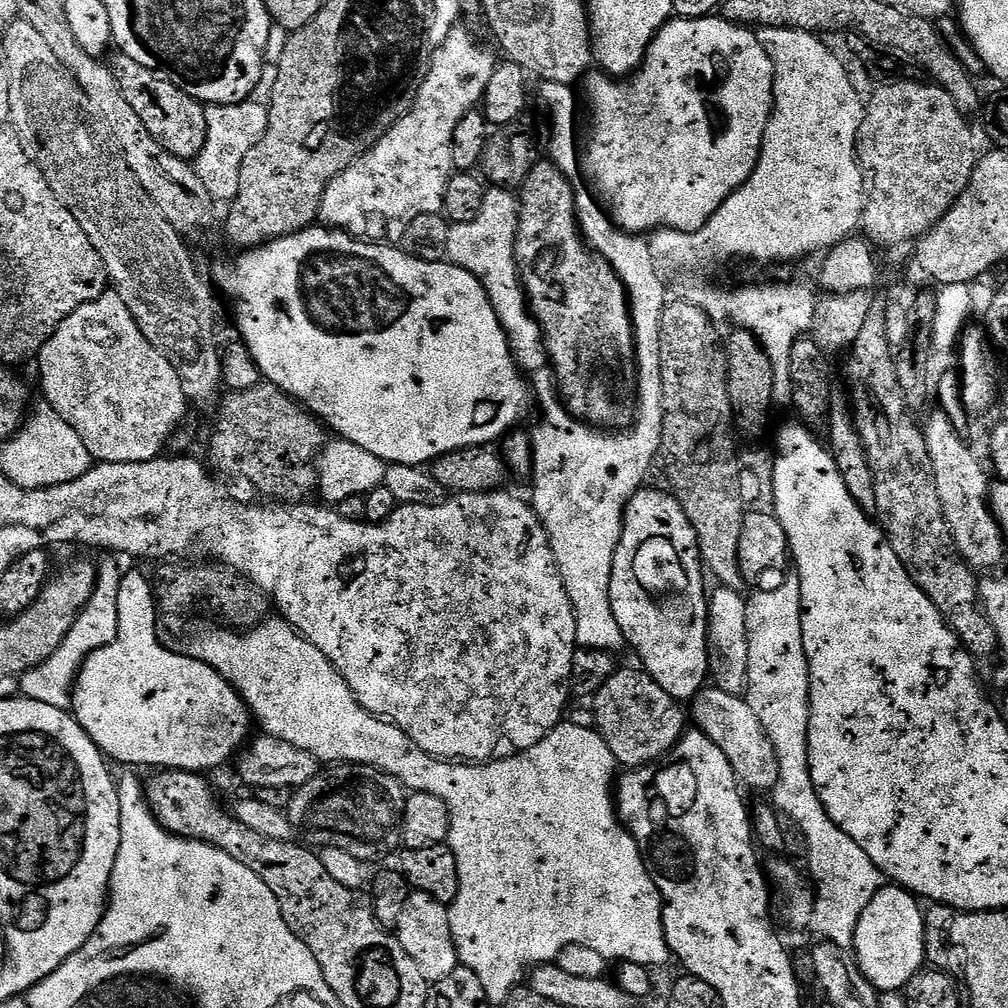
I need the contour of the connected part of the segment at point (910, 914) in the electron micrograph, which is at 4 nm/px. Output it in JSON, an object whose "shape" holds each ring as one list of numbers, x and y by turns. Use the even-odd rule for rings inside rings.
{"shape":[[885,886,862,910,862,918,858,918,856,939,854,941,854,959,860,965,862,974,877,990,884,994,896,994,905,988,914,978,914,974,925,967,924,960,924,916,920,913,921,901,913,896,907,888,899,886]]}

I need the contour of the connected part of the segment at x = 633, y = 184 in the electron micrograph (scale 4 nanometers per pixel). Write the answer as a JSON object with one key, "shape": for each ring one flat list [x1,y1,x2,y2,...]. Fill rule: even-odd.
{"shape":[[716,14,698,20,669,19,656,31,635,72,627,78,613,78,592,70,583,77,583,84,582,100,588,103,588,149,582,152,582,172,622,232,649,234,655,228,696,232,756,169,772,113,774,74,751,27,731,24]]}

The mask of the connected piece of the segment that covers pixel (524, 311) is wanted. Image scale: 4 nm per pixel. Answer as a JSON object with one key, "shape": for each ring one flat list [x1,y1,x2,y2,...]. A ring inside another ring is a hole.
{"shape":[[489,187,484,193,484,205,482,205,480,212,472,222,462,222,461,224,452,224,448,229,448,241,446,242,445,250,447,252,447,259,451,263,456,264,460,268,466,269,470,274,474,274,480,279,480,285,488,292,488,298,492,303,496,316,500,320,500,325,504,327,504,333,508,335,508,342,512,346,512,358,516,361,516,367,520,369,521,373,527,374,530,378,538,378,538,376,532,376,538,374,540,370,547,370,550,366,548,359,548,347,544,345,544,330,536,322,535,316,530,311,529,301,526,299,526,293,524,291,524,285,520,282,520,272,516,268,516,226,520,221,520,214,518,211,518,200,515,195,512,196,504,188,492,188]]}

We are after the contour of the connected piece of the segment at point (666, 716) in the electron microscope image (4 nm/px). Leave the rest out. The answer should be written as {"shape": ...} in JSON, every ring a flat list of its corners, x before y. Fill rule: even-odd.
{"shape":[[623,668,613,672,612,677,596,691,590,711,596,715,595,729,606,746,610,746,617,765,631,770,655,765,669,755,667,752,680,740,681,705,666,694,647,671]]}

